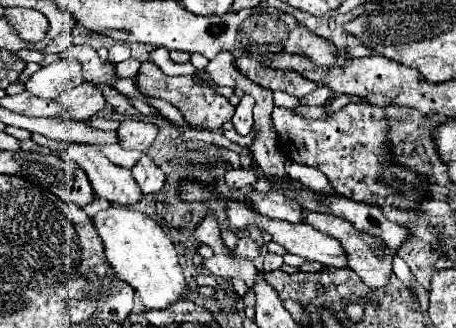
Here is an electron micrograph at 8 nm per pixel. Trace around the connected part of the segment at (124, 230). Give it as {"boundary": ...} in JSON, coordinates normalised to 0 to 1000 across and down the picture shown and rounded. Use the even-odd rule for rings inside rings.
{"boundary":[[[237,631],[232,643],[219,643],[202,680],[228,735],[232,796],[254,851],[285,869],[307,899],[316,942],[364,942],[408,893],[412,863],[399,838],[386,759],[373,723],[329,662],[298,637]]]}

